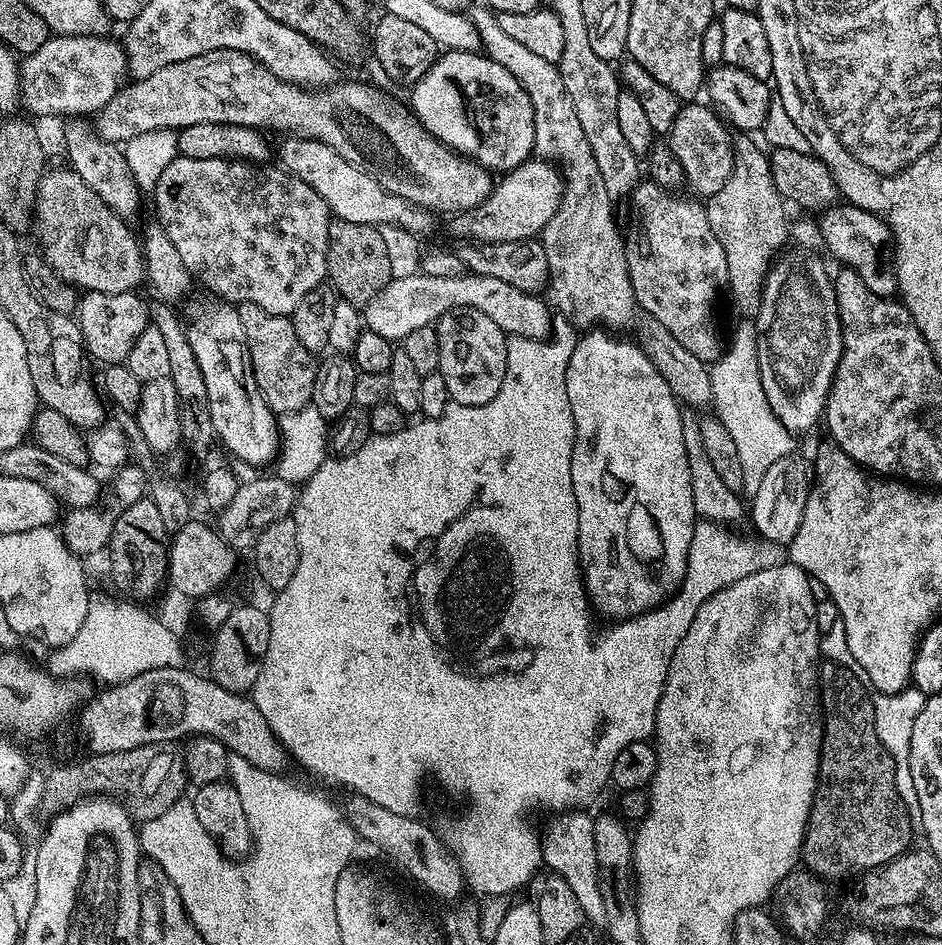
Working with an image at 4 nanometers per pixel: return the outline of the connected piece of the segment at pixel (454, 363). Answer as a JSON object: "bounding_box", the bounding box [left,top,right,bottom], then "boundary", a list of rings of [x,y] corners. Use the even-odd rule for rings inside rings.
{"bounding_box":[434,308,509,404],"boundary":[[[452,308],[434,324],[438,344],[438,371],[446,382],[449,401],[484,404],[500,389],[507,368],[509,337],[482,310]]]}

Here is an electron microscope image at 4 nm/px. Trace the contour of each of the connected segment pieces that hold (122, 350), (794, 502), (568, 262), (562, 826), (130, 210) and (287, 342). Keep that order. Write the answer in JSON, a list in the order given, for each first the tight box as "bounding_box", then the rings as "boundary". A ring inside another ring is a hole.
[{"bounding_box":[78,291,149,366],"boundary":[[[135,291],[131,292],[84,292],[78,300],[78,323],[80,333],[84,339],[84,351],[89,357],[101,360],[101,365],[107,366],[117,362],[127,361],[130,346],[134,344],[134,338],[142,334],[142,330],[149,327],[149,305],[143,304],[136,297]]]},{"bounding_box":[748,452,810,546],"boundary":[[[787,452],[770,464],[768,470],[759,475],[754,496],[748,506],[748,516],[764,538],[781,546],[791,543],[798,526],[801,525],[802,512],[805,509],[808,489],[810,487],[810,472],[802,457]]]},{"bounding_box":[470,6,636,330],"boundary":[[[481,6],[476,13],[471,13],[470,19],[480,35],[483,55],[498,62],[498,66],[506,66],[518,78],[522,90],[530,94],[530,106],[534,106],[535,155],[557,165],[564,177],[560,205],[542,233],[548,263],[546,288],[552,291],[551,307],[580,330],[593,326],[617,330],[623,324],[631,325],[636,299],[630,286],[622,232],[619,227],[616,229],[616,216],[612,213],[614,197],[606,190],[606,182],[602,182],[590,142],[582,134],[582,122],[574,114],[574,102],[570,102],[570,94],[562,86],[559,67],[510,38],[487,7]]]},{"bounding_box":[540,810,604,923],"boundary":[[[564,810],[557,813],[548,824],[543,836],[540,836],[540,849],[542,860],[549,871],[554,871],[566,880],[570,885],[570,890],[574,891],[575,898],[582,906],[585,919],[601,923],[604,919],[604,903],[601,900],[601,890],[597,886],[596,855],[594,854],[593,830],[590,816],[586,816],[582,810]]]},{"bounding_box":[64,118,142,218],"boundary":[[[72,118],[67,121],[64,128],[64,144],[68,147],[67,167],[78,174],[78,178],[82,178],[82,182],[86,182],[86,186],[90,186],[90,190],[94,190],[94,194],[98,194],[98,198],[102,198],[102,202],[106,202],[106,206],[110,206],[110,210],[114,210],[114,214],[125,218],[132,218],[132,215],[140,208],[140,195],[142,190],[137,184],[136,179],[132,177],[130,166],[126,162],[120,144],[111,144],[109,140],[104,140],[97,134],[95,127],[91,123],[88,124],[84,118]]]},{"bounding_box":[236,302,313,414],"boundary":[[[254,302],[241,303],[236,313],[244,331],[252,377],[269,408],[273,413],[281,414],[307,405],[312,399],[313,369],[310,367],[310,354],[298,342],[291,319],[288,316],[271,316]]]}]

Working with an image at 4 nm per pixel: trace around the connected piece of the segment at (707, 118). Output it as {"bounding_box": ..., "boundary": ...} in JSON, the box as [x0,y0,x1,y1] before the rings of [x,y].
{"bounding_box":[666,102,734,198],"boundary":[[[700,102],[681,103],[674,126],[666,134],[666,142],[674,150],[674,158],[682,162],[687,187],[692,187],[691,191],[697,197],[707,198],[714,195],[731,176],[734,136],[729,125],[707,103],[696,103]]]}

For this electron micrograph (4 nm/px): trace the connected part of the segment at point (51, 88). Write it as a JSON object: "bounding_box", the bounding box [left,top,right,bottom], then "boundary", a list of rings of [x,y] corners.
{"bounding_box":[19,34,126,118],"boundary":[[[59,34],[49,35],[46,42],[42,42],[40,46],[35,48],[33,52],[27,53],[19,61],[20,66],[20,104],[23,107],[28,107],[30,111],[36,116],[64,116],[66,118],[72,118],[79,114],[95,114],[99,112],[100,108],[106,104],[114,96],[117,90],[122,87],[122,81],[126,76],[126,61],[124,58],[123,47],[119,43],[116,44],[112,40],[107,40],[104,34],[93,34],[91,36],[61,36]]]}

